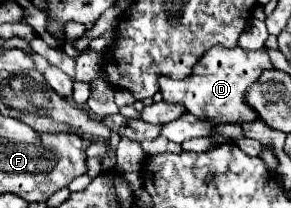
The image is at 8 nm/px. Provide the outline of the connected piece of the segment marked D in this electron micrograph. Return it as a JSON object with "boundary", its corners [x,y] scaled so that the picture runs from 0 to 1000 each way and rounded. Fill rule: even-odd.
{"boundary":[[[732,221],[725,240],[704,250],[691,298],[663,317],[663,356],[649,356],[649,375],[636,385],[553,375],[553,452],[560,481],[588,500],[622,500],[663,558],[725,577],[732,596],[773,596],[773,587],[835,596],[890,567],[883,529],[849,500],[849,442],[890,385],[890,365],[924,327],[931,327],[924,260],[911,231],[835,240],[821,221],[808,231]]]}

